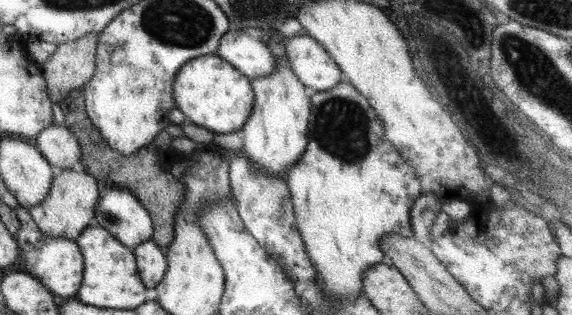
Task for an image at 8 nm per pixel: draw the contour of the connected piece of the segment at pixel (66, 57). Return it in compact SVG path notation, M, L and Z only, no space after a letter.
M86 34L72 42L58 44L56 51L42 65L43 76L46 80L46 91L52 103L60 103L64 96L72 90L83 87L95 72L95 57L98 47L98 34Z

